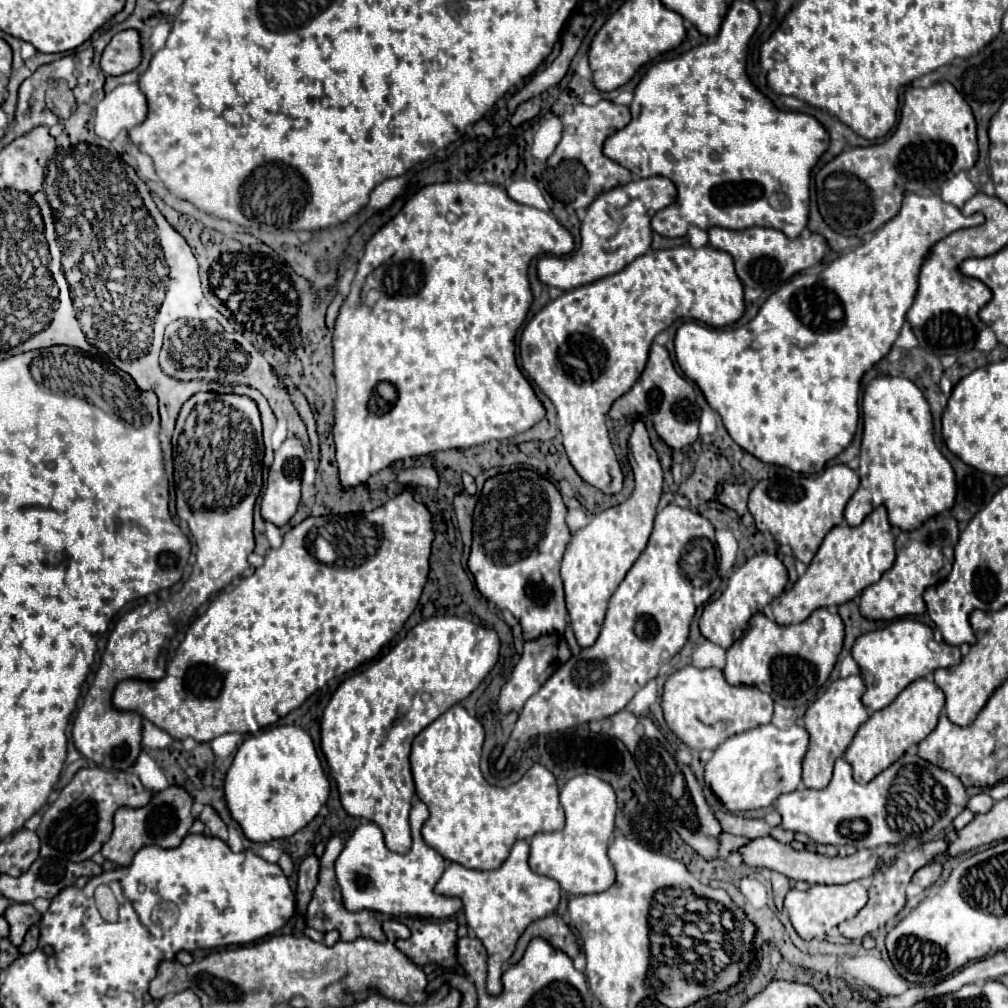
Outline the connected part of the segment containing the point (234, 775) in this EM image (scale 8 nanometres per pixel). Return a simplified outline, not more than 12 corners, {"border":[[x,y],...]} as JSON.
{"border":[[270,726],[224,782],[252,842],[288,838],[326,804],[312,738]]}

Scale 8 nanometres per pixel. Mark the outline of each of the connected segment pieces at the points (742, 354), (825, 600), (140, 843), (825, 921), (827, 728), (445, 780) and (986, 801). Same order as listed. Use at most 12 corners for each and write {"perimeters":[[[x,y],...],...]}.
{"perimeters":[[[898,216],[750,324],[684,322],[678,366],[740,448],[818,474],[854,440],[926,254]],[[884,506],[834,526],[776,624],[850,602],[894,564]],[[168,786],[142,808],[120,808],[102,856],[128,866],[150,844],[186,838],[192,796]],[[858,880],[792,888],[784,906],[804,940],[824,938],[868,902]],[[860,676],[834,680],[804,726],[808,788],[826,788],[868,712]],[[452,706],[412,742],[428,846],[496,870],[564,828],[554,774],[480,772],[482,724]],[[988,792],[972,796],[968,810],[984,814],[994,806]]]}

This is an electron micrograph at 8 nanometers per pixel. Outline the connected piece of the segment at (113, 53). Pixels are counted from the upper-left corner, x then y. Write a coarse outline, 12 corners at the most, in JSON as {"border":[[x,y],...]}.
{"border":[[136,30],[116,34],[102,52],[108,76],[134,70],[142,60]]}

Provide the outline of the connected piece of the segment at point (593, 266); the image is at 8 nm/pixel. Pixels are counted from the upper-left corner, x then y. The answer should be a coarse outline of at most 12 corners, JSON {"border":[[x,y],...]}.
{"border":[[662,176],[588,206],[580,248],[540,258],[538,278],[574,290],[652,244],[650,220],[678,196]]}

